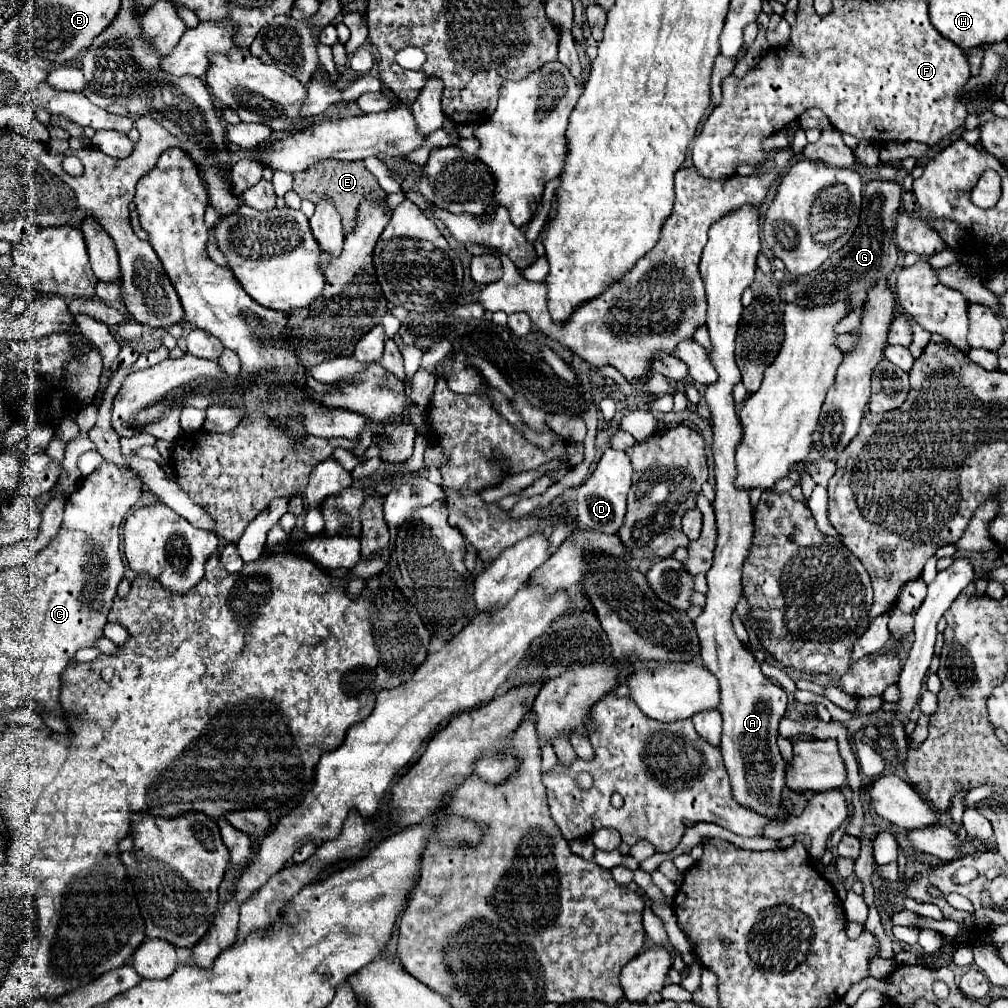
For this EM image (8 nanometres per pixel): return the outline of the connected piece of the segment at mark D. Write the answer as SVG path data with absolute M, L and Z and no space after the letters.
M607 449L601 461L597 463L593 475L577 491L577 527L581 527L583 531L599 531L607 535L617 533L625 517L625 507L627 507L625 499L631 487L631 473L633 467L627 453Z

